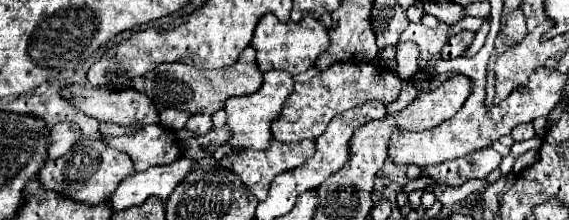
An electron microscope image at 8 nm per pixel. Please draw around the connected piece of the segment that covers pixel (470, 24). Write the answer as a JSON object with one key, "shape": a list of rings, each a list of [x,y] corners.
{"shape":[[[462,17],[458,23],[454,23],[454,25],[448,29],[448,39],[454,37],[456,33],[460,33],[460,31],[477,32],[484,22],[485,18]]]}

